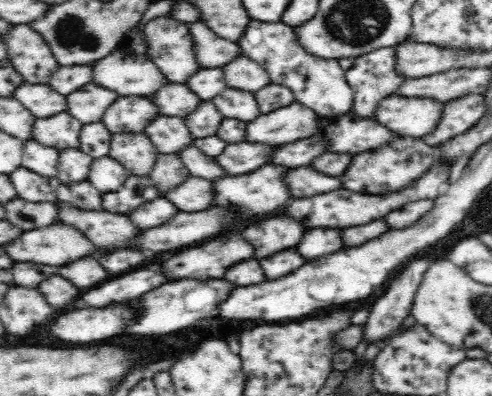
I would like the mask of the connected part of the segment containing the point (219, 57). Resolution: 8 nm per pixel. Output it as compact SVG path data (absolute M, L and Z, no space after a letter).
M201 20L189 24L189 33L195 41L195 58L201 69L225 66L241 54L239 44L219 38Z

